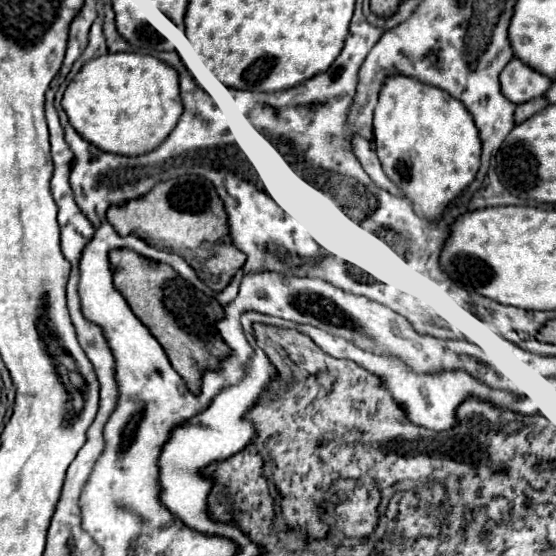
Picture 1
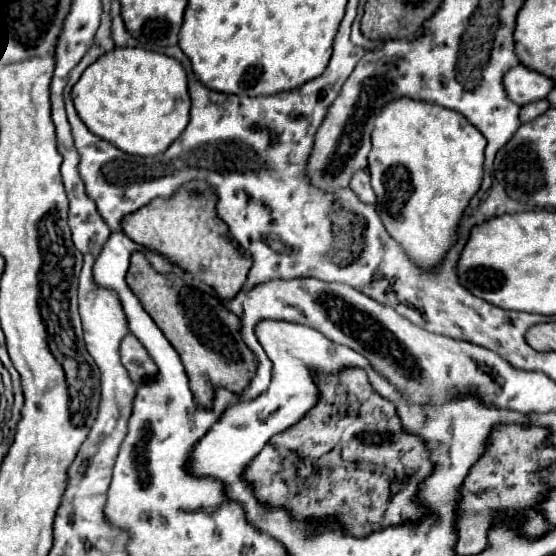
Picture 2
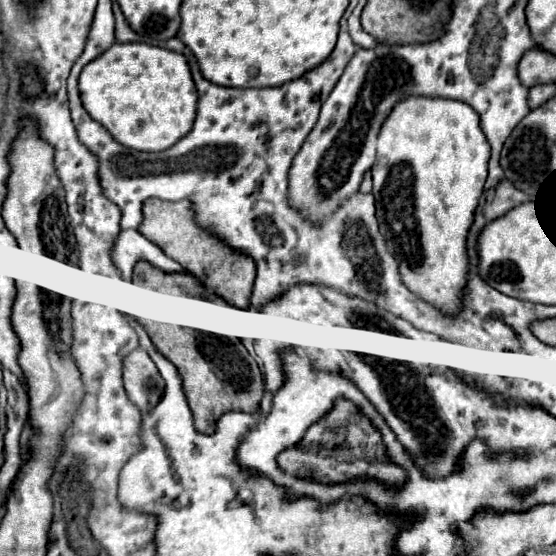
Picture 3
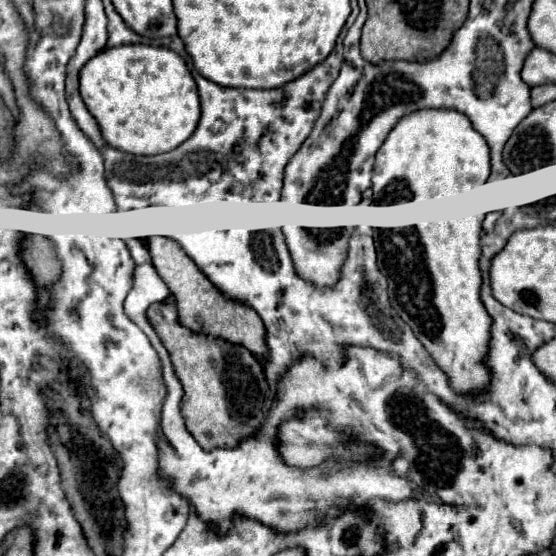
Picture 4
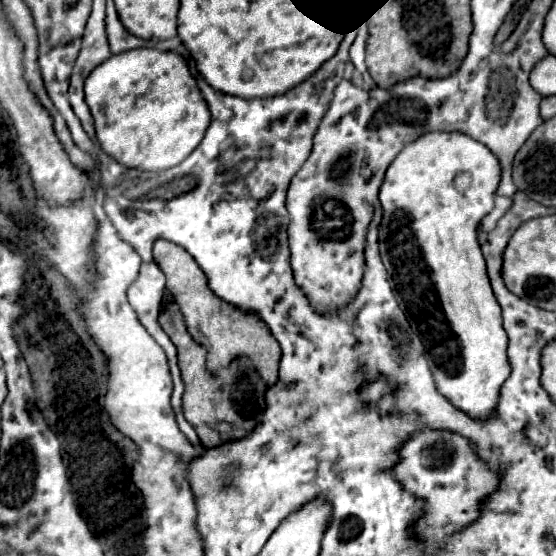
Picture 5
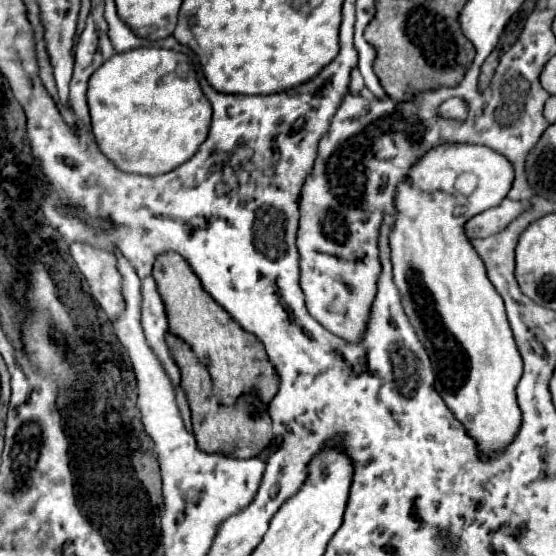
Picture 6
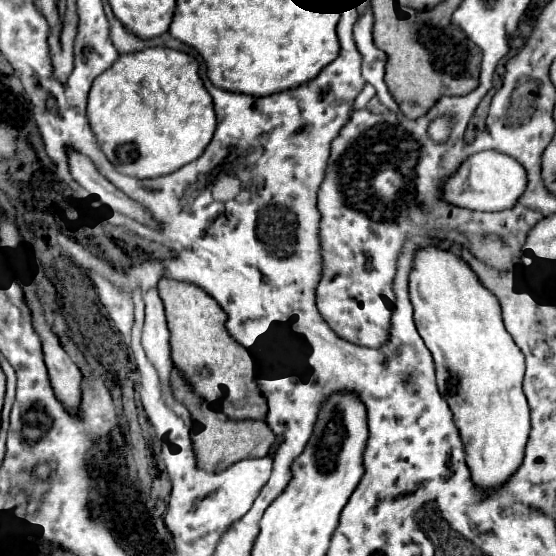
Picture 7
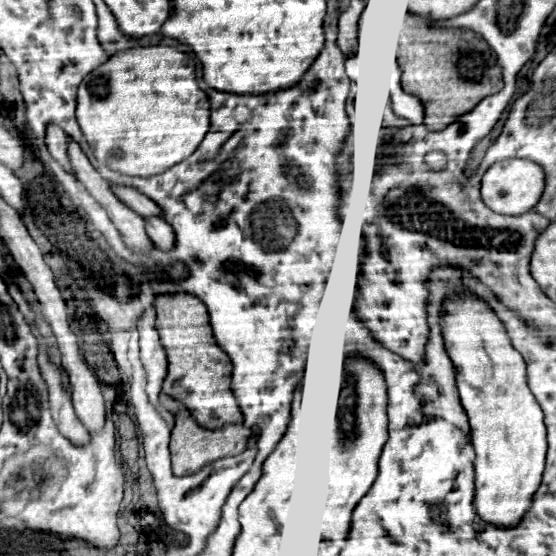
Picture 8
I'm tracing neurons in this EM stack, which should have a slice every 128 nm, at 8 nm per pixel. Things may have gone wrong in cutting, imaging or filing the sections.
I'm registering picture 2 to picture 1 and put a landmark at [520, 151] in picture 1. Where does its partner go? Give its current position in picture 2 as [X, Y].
[517, 154]

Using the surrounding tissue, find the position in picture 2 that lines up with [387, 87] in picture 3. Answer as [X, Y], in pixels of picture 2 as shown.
[384, 101]

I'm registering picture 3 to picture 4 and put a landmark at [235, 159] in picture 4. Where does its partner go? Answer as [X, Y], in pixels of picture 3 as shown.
[238, 161]

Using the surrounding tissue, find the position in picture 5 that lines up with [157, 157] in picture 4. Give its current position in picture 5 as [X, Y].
[158, 167]

